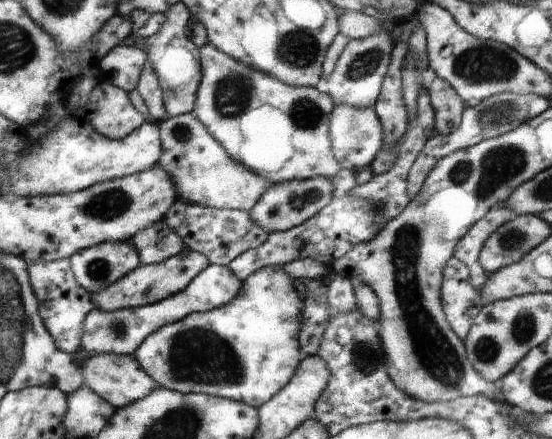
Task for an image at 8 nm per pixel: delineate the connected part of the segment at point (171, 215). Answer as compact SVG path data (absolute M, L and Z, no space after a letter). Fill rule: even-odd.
M176 198L168 214L164 218L171 231L175 231L183 240L183 243L193 251L201 252L208 256L211 264L227 266L232 259L239 257L241 253L259 247L266 239L267 233L261 227L257 227L249 213L245 210L215 209L205 207L198 203Z

